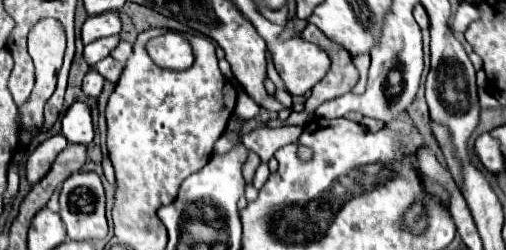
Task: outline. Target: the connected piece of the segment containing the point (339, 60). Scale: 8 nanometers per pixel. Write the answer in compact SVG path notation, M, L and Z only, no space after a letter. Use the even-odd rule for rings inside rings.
M308 23L306 29L302 31L302 37L304 37L306 41L312 41L312 43L320 45L320 47L330 55L332 67L330 67L328 75L312 89L312 95L310 95L310 99L306 101L306 111L292 111L284 121L281 121L279 118L269 120L264 123L267 127L276 128L286 125L303 127L314 117L316 109L318 109L324 101L330 101L330 99L334 99L334 97L340 97L340 95L352 91L354 85L358 83L358 69L354 67L352 57L350 57L342 47L336 47L336 43L332 43L330 39L324 39L324 33L322 33L316 25Z

